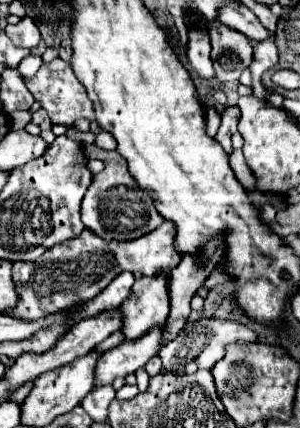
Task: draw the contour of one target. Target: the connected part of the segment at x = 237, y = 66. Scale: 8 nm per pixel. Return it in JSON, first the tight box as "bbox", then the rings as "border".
{"bbox":[210,23,252,81],"border":[[[210,23],[212,61],[216,77],[220,81],[238,81],[240,73],[252,63],[252,43],[240,31],[226,27],[224,23]]]}

